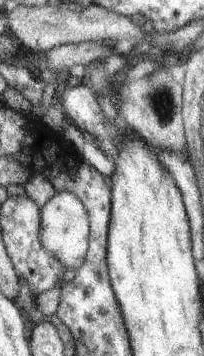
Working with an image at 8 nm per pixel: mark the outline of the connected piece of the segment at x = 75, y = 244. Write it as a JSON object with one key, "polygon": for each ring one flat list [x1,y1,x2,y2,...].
{"polygon":[[56,192,43,206,43,241,44,246,54,252,66,268,80,270,87,263,91,247,91,212,79,196,66,192]]}

